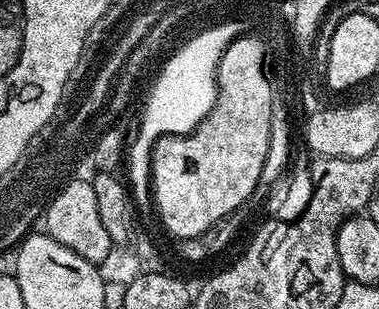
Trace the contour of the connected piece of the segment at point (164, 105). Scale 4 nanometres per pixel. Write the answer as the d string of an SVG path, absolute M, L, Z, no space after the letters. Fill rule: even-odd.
M166 56L162 65L161 74L145 101L141 126L136 126L137 138L132 138L127 153L127 165L129 161L129 169L133 173L148 174L151 169L149 160L158 139L166 135L190 133L211 111L217 98L217 75L211 75L211 71L217 71L213 63L177 63Z

